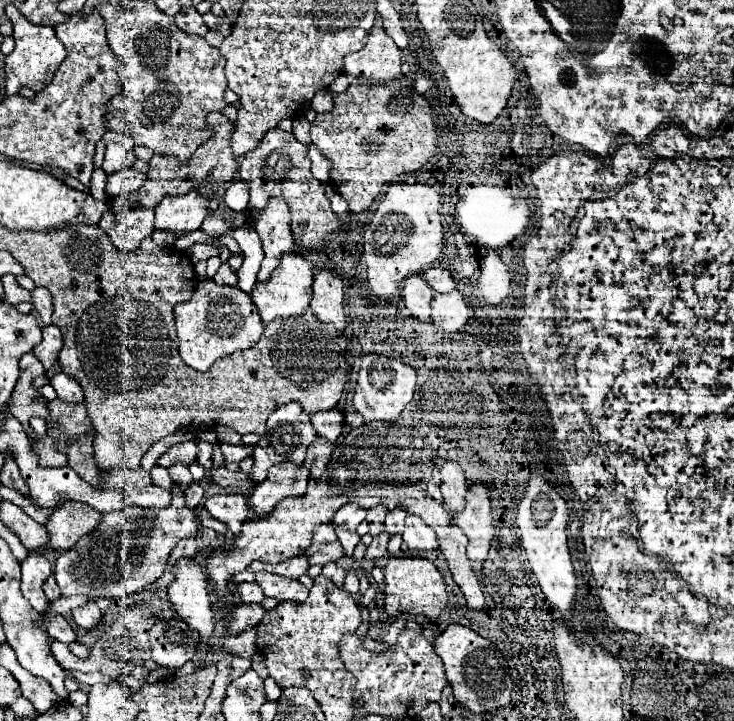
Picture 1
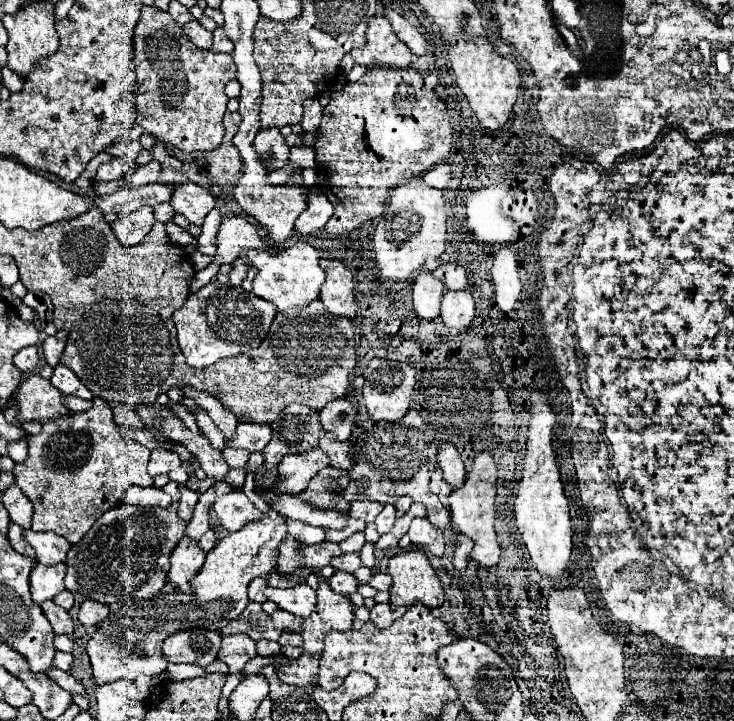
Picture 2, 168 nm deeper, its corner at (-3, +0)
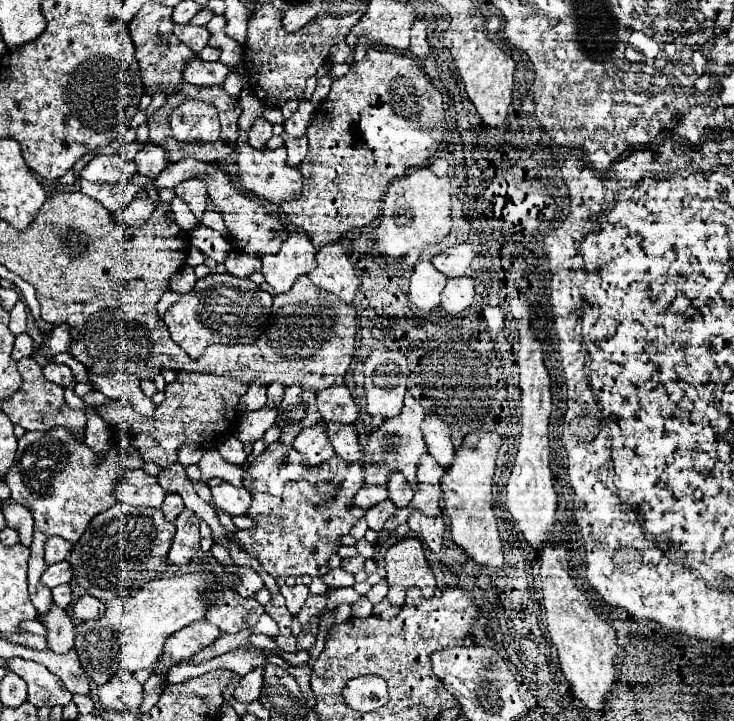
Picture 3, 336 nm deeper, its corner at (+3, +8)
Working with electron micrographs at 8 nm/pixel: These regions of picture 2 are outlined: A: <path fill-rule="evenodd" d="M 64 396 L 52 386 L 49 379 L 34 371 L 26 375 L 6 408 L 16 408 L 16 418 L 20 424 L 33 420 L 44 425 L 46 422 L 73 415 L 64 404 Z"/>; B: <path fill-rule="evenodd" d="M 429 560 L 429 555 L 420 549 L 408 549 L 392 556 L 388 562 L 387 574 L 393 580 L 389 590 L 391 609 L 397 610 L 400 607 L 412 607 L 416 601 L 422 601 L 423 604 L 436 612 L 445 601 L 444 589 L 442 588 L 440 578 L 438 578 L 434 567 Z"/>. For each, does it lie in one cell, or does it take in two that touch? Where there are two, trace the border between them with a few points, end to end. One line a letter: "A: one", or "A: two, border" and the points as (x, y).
A: one
B: one

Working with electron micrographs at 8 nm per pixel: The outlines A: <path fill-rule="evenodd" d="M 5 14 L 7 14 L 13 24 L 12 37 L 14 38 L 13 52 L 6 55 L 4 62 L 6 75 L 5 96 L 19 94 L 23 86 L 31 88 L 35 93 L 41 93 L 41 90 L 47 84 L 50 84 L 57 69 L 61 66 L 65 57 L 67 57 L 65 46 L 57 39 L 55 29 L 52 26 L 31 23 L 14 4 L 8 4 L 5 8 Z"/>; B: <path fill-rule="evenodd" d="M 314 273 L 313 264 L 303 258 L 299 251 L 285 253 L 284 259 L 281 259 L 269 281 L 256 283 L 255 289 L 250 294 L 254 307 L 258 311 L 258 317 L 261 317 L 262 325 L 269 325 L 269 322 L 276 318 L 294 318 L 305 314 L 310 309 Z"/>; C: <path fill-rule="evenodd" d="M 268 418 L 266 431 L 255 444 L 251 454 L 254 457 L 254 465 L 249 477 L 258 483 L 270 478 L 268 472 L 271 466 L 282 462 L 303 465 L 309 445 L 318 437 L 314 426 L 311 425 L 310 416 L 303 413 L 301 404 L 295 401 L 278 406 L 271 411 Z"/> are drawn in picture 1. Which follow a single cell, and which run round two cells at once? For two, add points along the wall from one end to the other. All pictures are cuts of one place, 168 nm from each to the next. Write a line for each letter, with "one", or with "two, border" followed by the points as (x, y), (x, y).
A: one
B: one
C: one

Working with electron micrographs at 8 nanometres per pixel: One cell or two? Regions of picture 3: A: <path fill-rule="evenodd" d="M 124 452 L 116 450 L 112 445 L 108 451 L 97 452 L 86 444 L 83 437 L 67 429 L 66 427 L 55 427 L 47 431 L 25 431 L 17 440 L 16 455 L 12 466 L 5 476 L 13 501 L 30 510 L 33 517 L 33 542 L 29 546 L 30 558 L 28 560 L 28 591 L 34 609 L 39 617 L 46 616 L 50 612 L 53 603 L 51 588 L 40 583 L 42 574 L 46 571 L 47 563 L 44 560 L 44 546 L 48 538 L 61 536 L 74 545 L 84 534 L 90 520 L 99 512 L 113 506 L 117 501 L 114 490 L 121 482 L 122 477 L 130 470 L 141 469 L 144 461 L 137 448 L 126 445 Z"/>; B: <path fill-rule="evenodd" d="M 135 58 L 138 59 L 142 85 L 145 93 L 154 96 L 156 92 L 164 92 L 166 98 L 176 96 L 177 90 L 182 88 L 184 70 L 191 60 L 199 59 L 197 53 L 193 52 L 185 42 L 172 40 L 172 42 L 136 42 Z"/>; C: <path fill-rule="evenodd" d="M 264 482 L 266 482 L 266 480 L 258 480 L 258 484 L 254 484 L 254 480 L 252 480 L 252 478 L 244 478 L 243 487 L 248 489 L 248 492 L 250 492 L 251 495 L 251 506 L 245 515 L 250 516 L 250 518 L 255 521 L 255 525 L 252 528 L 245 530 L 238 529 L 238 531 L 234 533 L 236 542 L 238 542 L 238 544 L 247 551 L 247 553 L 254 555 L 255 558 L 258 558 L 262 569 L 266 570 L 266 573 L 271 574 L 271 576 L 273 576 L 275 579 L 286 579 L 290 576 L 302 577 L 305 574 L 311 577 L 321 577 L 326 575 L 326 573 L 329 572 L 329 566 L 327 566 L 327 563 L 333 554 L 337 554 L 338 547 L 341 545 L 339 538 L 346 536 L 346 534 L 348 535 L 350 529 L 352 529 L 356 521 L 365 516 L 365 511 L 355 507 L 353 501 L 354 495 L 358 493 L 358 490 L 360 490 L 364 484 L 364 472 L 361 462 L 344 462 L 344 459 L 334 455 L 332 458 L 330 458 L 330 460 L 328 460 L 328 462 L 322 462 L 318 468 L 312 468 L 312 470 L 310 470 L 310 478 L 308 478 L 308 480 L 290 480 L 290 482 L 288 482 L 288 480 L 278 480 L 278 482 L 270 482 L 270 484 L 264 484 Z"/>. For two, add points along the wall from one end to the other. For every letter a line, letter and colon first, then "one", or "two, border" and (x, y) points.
A: one
B: one
C: one

